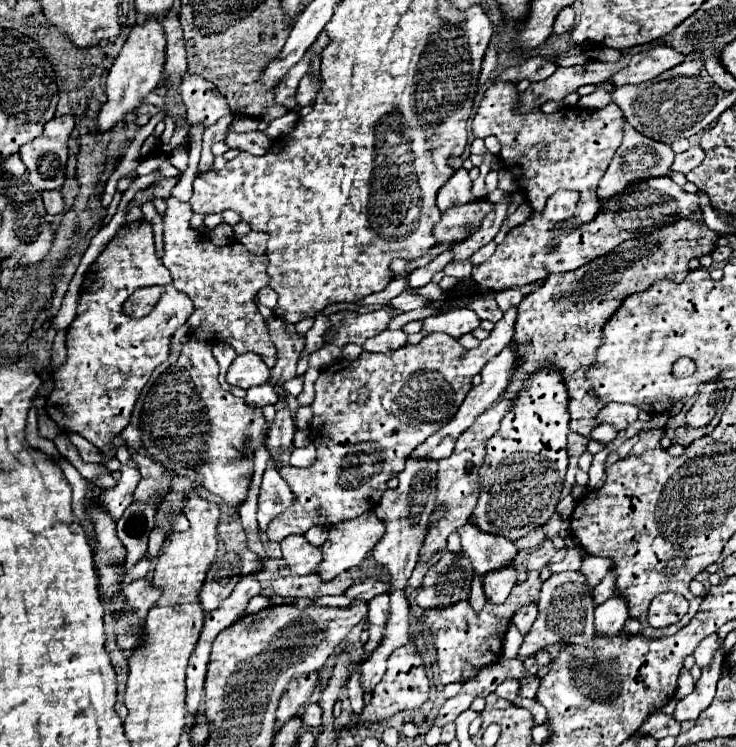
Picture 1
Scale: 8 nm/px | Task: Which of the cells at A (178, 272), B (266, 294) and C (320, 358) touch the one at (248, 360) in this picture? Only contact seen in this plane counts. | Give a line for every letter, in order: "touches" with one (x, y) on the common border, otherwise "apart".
A: touches (251, 351)
B: apart
C: apart

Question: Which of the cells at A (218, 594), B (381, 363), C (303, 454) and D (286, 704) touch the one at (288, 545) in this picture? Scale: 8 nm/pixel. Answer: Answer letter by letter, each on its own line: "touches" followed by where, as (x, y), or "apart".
A: apart
B: touches (290, 535)
C: apart
D: apart

